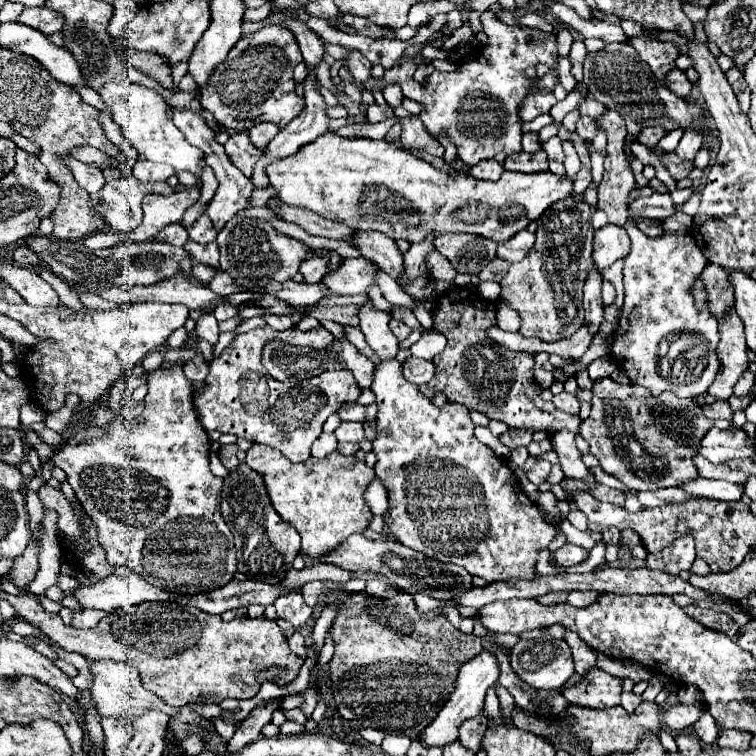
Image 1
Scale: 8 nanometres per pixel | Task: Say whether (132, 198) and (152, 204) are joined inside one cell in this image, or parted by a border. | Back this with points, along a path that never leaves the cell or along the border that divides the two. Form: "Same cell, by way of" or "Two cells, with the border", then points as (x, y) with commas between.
Two cells, with the border (128, 235), (135, 231), (136, 227), (140, 226), (141, 220), (143, 220), (142, 202), (146, 195), (162, 194), (163, 196), (170, 196), (175, 192)

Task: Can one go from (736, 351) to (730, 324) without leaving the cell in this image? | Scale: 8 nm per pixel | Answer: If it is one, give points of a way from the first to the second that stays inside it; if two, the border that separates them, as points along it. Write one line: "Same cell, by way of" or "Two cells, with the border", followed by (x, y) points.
Same cell, by way of (738, 349)

